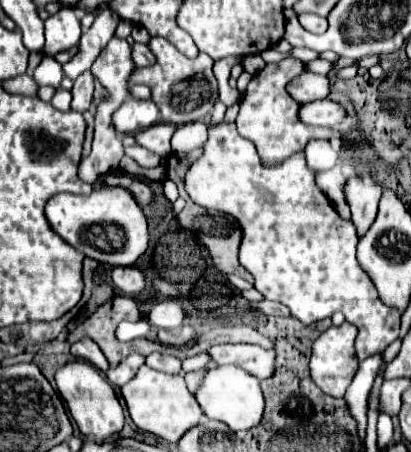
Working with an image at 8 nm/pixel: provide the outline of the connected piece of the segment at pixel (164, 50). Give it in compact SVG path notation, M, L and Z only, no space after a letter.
M153 37L149 49L157 59L155 65L133 71L129 83L143 83L151 89L151 99L157 103L161 119L165 123L185 125L205 117L217 101L217 81L211 71L213 59L205 53L199 53L197 59L187 59L163 37Z

